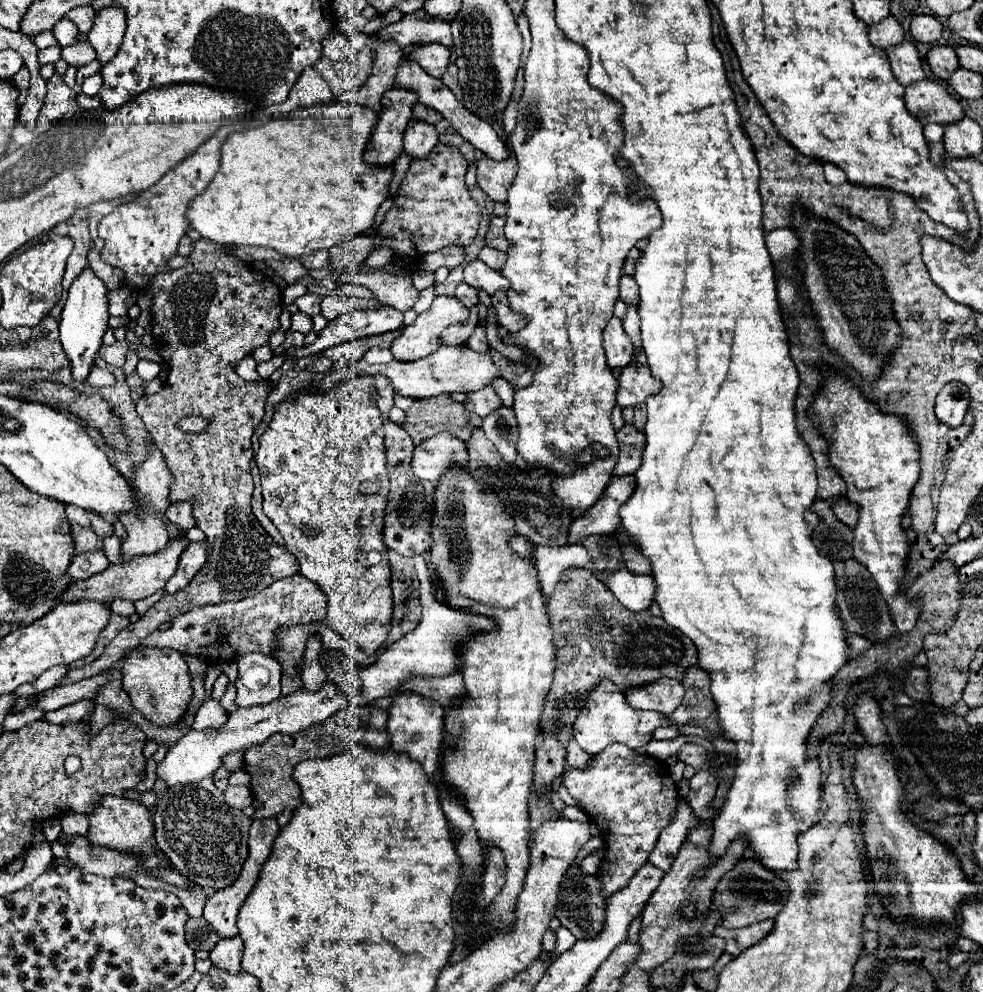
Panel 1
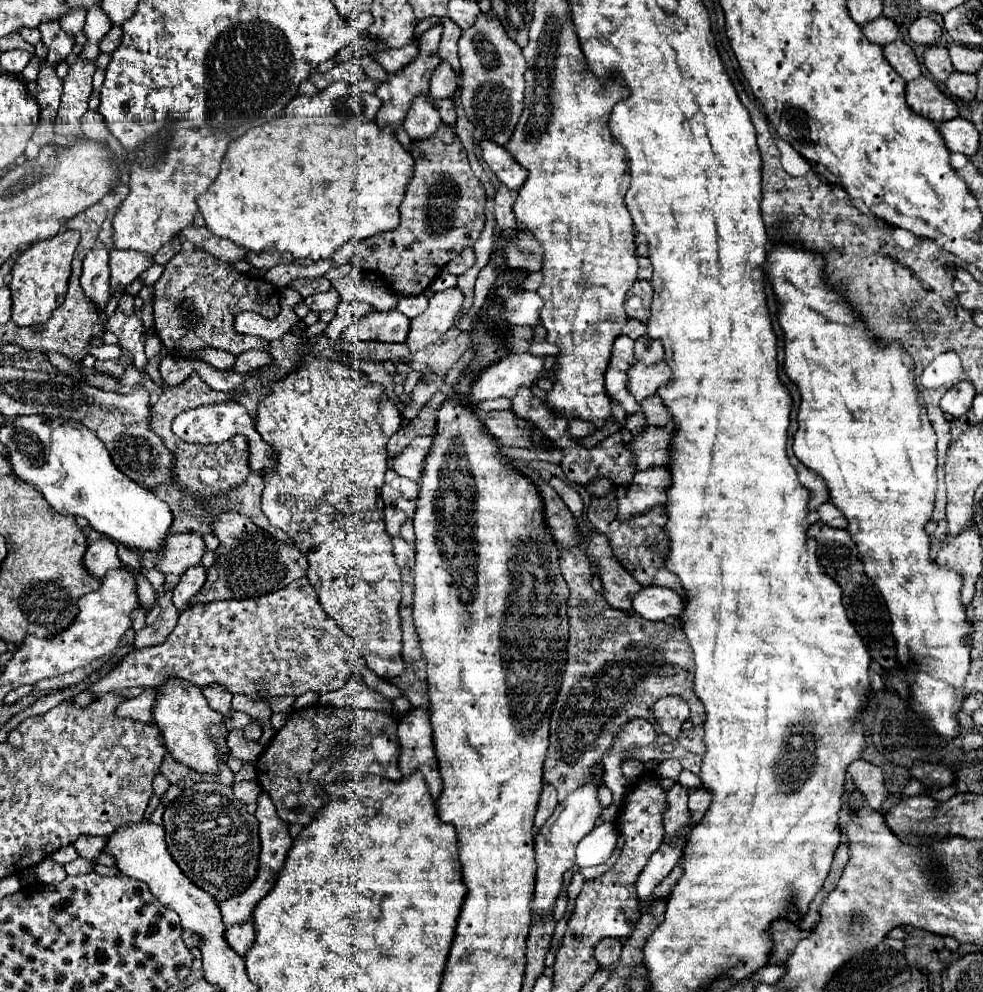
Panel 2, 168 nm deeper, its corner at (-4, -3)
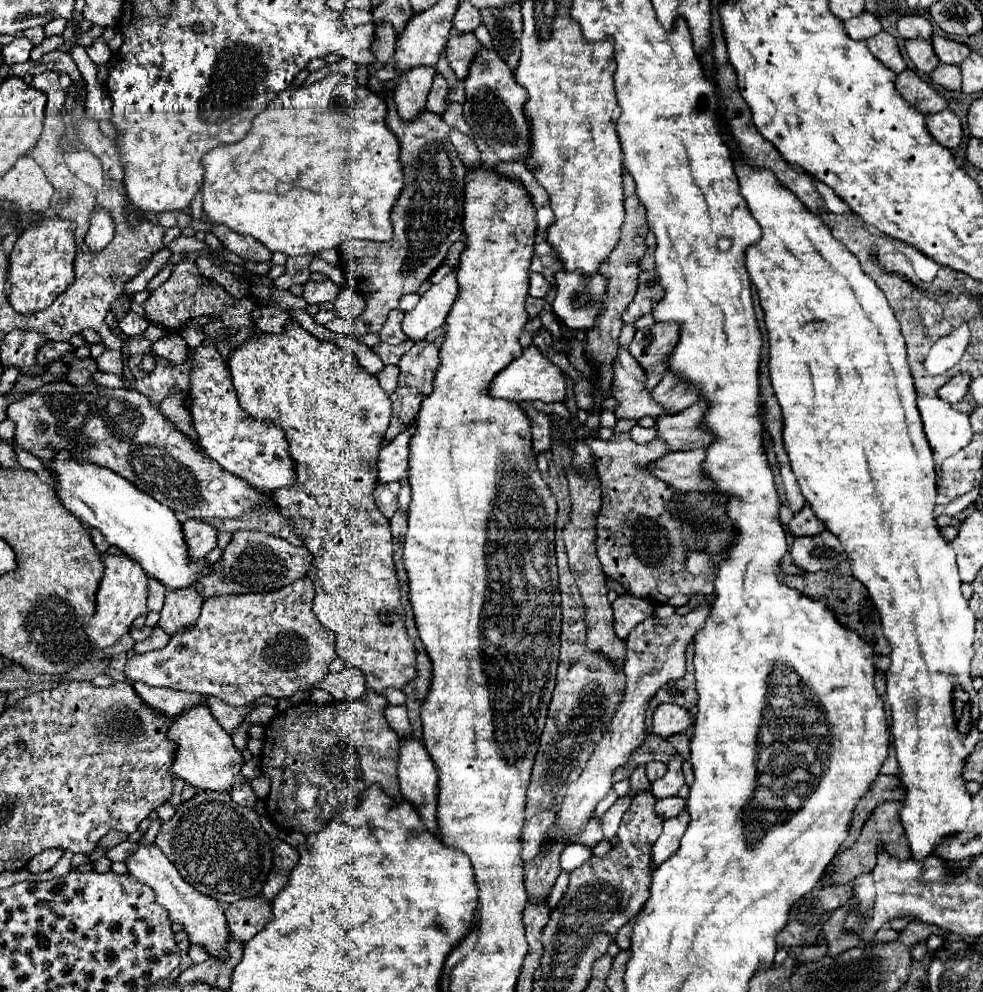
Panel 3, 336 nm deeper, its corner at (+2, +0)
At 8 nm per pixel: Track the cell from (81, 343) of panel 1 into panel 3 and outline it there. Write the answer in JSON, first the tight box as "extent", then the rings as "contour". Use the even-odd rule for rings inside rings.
{"extent":[86,206,114,252],"contour":[[[96,206],[92,210],[86,244],[92,252],[96,252],[96,250],[106,248],[106,244],[110,244],[112,238],[114,238],[114,220],[106,210],[102,210],[102,206]]]}

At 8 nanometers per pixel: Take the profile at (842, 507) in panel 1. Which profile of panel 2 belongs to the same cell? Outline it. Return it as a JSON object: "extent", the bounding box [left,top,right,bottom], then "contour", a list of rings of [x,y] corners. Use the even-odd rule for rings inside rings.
{"extent":[816,503,848,529],"contour":[[[824,503],[816,511],[818,511],[818,519],[822,523],[832,525],[832,527],[840,527],[840,529],[846,529],[848,527],[848,523],[844,519],[844,513],[838,507],[832,507],[832,503]]]}

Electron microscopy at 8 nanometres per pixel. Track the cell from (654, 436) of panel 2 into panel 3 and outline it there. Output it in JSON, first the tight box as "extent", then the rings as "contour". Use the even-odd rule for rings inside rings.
{"extent":[656,400,714,450],"contour":[[[698,400],[698,404],[692,404],[684,412],[678,412],[674,416],[664,416],[656,422],[658,438],[664,438],[670,446],[670,450],[694,450],[694,448],[706,448],[714,436],[708,432],[700,432],[702,416],[706,414],[706,402]]]}

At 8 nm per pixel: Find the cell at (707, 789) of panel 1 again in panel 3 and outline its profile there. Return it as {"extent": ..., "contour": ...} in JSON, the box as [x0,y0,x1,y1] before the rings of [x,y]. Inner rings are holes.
{"extent":[654,796,686,820],"contour":[[[674,796],[674,798],[664,798],[664,800],[656,800],[654,804],[656,812],[662,816],[662,820],[668,820],[668,818],[674,818],[678,816],[684,808],[686,808],[686,800]]]}

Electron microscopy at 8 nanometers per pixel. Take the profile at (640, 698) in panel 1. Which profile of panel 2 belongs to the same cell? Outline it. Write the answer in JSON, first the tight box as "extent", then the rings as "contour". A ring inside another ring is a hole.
{"extent":[654,695,690,739],"contour":[[[668,695],[668,697],[662,697],[656,701],[654,717],[658,719],[662,731],[666,735],[670,735],[672,739],[676,739],[680,735],[682,723],[690,717],[690,709],[688,709],[686,699],[678,697],[678,695]]]}

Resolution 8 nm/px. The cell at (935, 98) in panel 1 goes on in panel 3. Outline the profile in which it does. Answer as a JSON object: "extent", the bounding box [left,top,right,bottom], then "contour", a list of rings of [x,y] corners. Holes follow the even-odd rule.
{"extent":[896,68,946,116],"contour":[[[906,68],[896,76],[896,90],[904,96],[904,100],[914,106],[924,116],[940,112],[946,108],[946,100],[924,80],[916,76],[914,70]]]}

